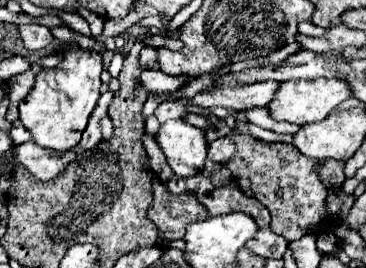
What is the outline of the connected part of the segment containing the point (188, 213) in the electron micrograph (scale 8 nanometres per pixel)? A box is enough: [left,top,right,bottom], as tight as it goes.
[148,180,206,242]

